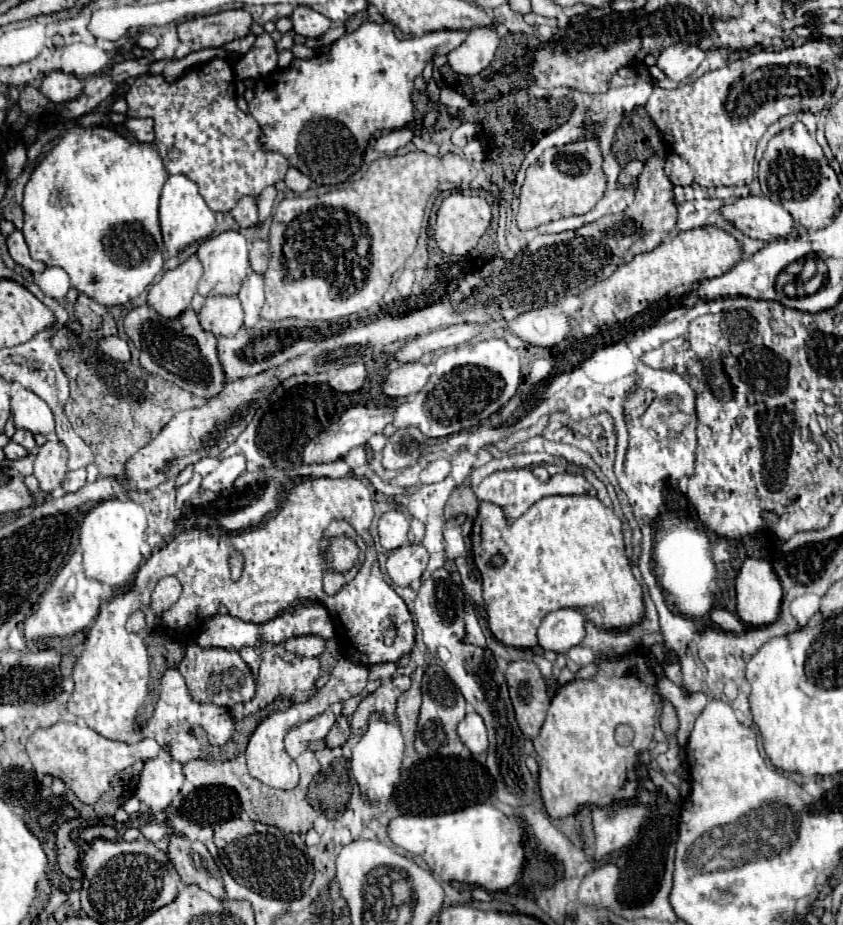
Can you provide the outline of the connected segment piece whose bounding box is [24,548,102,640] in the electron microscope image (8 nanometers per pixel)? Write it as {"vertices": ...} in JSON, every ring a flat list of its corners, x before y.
{"vertices":[[76,548,66,566,56,574,46,592,40,596,38,606,24,622,26,640,46,640,52,636,72,636,78,630,92,626,98,616,98,606,102,600,102,584,98,580,90,580,82,568,82,550]]}

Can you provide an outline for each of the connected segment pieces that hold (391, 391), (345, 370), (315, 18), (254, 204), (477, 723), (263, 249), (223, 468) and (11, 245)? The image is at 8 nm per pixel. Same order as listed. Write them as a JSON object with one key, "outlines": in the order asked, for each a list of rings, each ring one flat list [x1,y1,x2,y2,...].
{"outlines":[[[422,362,400,364,386,376,382,390,390,398,406,398,410,394,420,392,426,386,428,378,430,378,430,370,426,364]],[[348,364,348,366,342,366,336,372,332,372,328,378,328,384,336,392,356,392,362,388,364,380,366,380,364,364]],[[296,6,292,16,290,16,292,24,294,24,294,32,304,36,304,38,318,38,322,36,328,28,330,28,330,20,318,12,314,12,308,6]],[[244,196,238,200,236,208,232,210,232,216,240,226,256,226,258,224,258,200,254,196]],[[478,712,466,714,466,718,458,724,458,736,472,754,482,754,488,748,486,726,482,716,478,716]],[[256,238,252,242,252,248,250,248,250,264,260,274,266,270,266,264,268,264,268,258,270,258,268,248,270,248,268,240,262,240,262,238]],[[230,456,230,458,222,458,218,468,214,472,210,472,204,480,202,480,202,490,224,490,228,486,234,484,234,480,246,470,246,458,244,456]],[[14,230,14,232,6,238,6,244,8,244,8,252,10,252,10,256,14,258,16,264,24,266,24,268,30,270,30,272,44,272,46,266,44,266,42,262,36,262,36,260,30,258,28,248,26,248,26,242,24,242,24,236,22,236,20,230]]]}

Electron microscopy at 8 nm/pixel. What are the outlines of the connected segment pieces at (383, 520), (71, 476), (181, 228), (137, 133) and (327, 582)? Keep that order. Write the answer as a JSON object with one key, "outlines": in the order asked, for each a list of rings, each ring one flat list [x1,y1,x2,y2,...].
{"outlines":[[[390,508,380,516,380,522,378,522,380,544,386,550,400,548,402,544,408,542,408,528,410,528,408,518,398,508]],[[78,468,66,474,66,480,62,480,62,488,64,492,76,492,78,488,82,488,86,484,86,470]],[[184,174,168,176,168,180,162,188,162,194,160,194,160,228,162,228,162,236,164,236,164,246,166,246,170,256,178,254,180,250,184,250,188,244,192,244,196,240,208,238,216,228,214,212,208,208,208,204,200,196,196,182,192,182]],[[126,118,124,126,136,140,142,140,142,142,154,140,154,120,152,118]],[[330,572,330,574,326,574,326,578,324,578,324,592,330,594,330,596,338,594,354,576,356,576,356,572,348,572,348,574]]]}

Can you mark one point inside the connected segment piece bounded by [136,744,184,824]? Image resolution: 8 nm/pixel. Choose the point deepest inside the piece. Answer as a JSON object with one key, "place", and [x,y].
{"place":[161,779]}

